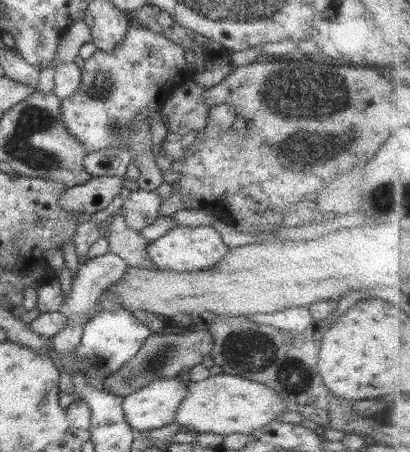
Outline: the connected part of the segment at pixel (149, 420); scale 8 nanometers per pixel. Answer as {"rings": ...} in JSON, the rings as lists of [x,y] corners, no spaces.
{"rings":[[[180,376],[175,379],[159,379],[130,393],[123,399],[125,421],[136,434],[171,425],[175,422],[177,408],[187,397],[189,383],[187,378]]]}

